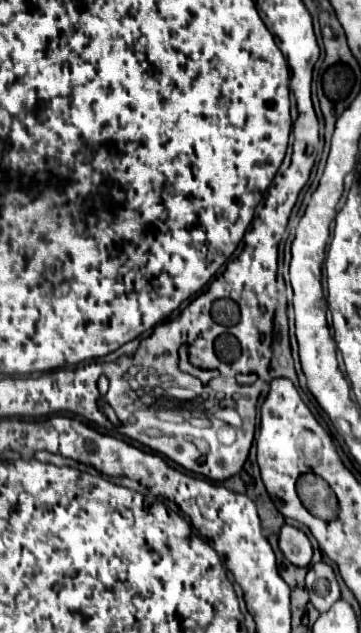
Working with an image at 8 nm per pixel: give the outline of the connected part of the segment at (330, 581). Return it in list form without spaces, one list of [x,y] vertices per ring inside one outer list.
[[[327,563],[311,565],[307,571],[305,585],[309,591],[311,603],[319,613],[329,611],[331,605],[341,597],[339,583],[335,579],[335,571]]]

